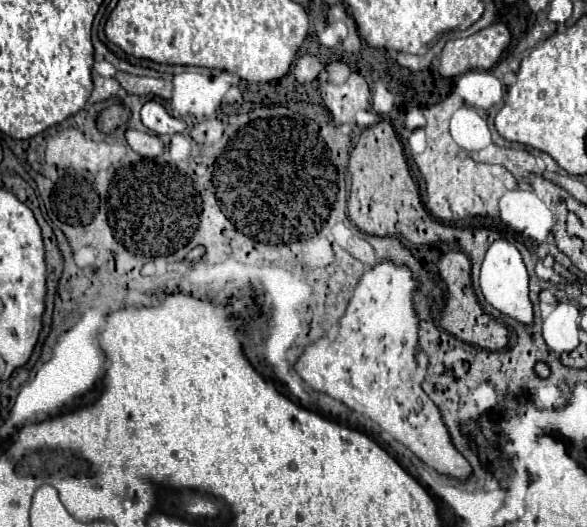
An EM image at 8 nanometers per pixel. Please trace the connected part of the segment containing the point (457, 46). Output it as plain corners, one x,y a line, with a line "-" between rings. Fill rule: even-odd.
494,23
478,33
448,41
440,55
440,75
458,77
470,69
492,69
510,43
510,31
504,23

